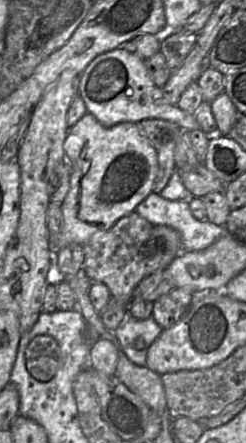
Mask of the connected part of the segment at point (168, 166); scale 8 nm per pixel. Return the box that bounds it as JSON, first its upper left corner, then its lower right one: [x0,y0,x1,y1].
[138,119,185,194]

